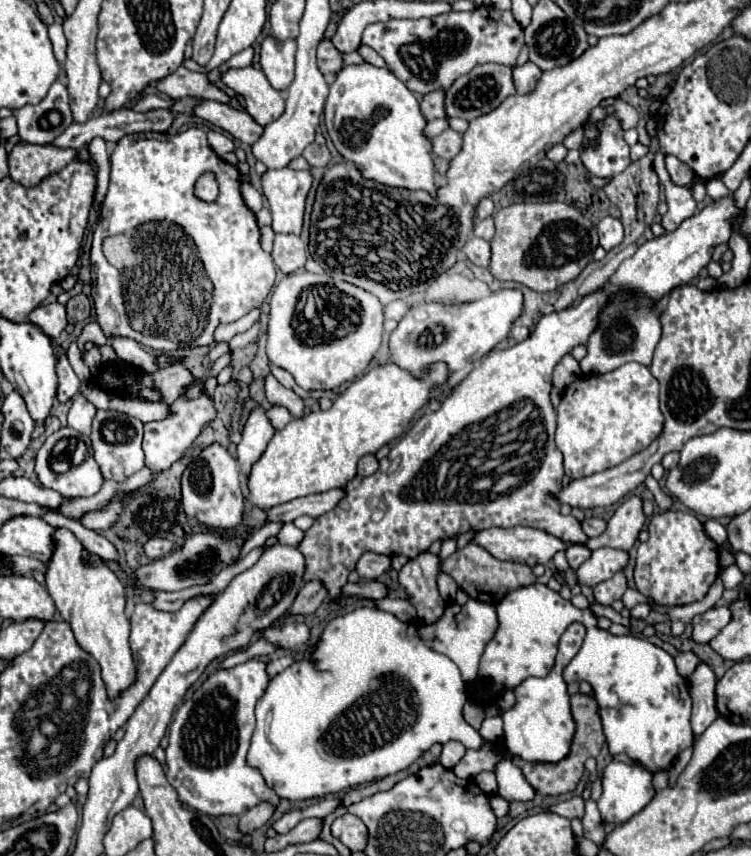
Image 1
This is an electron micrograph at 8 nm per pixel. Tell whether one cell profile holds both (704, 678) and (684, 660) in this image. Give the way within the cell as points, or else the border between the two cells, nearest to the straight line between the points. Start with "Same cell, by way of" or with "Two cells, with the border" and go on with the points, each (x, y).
Two cells, with the border (688, 679), (688, 677), (691, 676), (691, 674), (693, 674), (693, 672), (695, 672), (695, 670), (702, 663), (704, 663)

